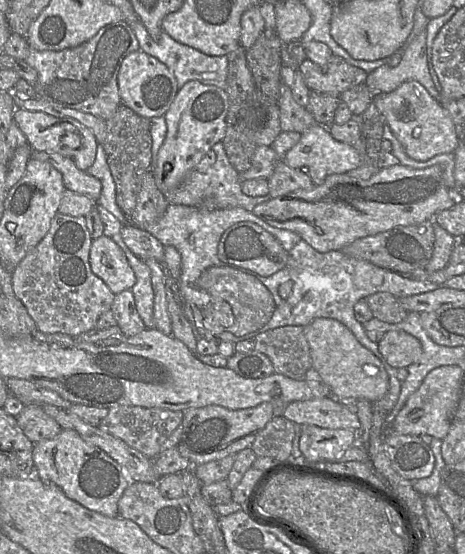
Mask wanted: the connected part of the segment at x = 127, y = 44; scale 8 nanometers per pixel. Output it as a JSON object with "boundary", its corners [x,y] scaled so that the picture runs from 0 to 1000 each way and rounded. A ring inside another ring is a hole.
{"boundary":[[[271,38],[217,51],[194,72],[159,87],[84,92],[65,85],[54,110],[82,132],[75,175],[125,195],[155,195],[232,217],[262,188],[254,132],[265,108],[301,90],[297,72]]]}

